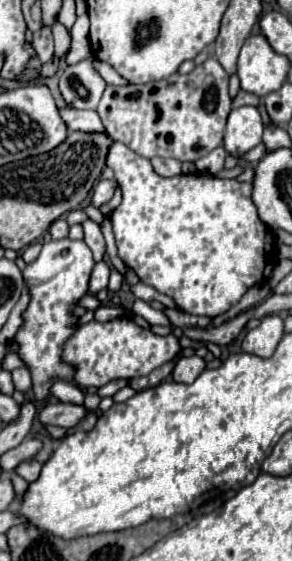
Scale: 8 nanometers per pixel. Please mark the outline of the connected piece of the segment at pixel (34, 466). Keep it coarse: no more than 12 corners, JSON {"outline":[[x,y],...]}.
{"outline":[[28,459],[16,467],[22,479],[36,481],[42,463]]}

